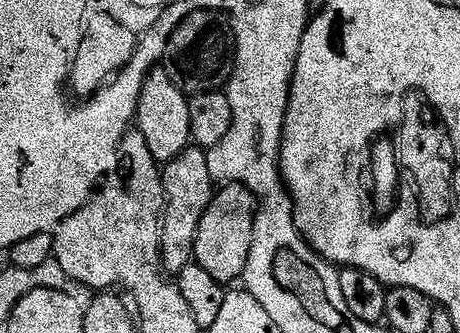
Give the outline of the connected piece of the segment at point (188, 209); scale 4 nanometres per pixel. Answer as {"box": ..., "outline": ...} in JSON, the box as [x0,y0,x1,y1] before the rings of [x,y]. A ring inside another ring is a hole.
{"box":[159,144,217,276],"outline":[[[192,144],[181,156],[166,163],[161,170],[163,187],[167,193],[167,204],[163,208],[163,220],[159,235],[159,247],[163,253],[163,268],[168,275],[177,276],[185,267],[192,265],[195,256],[197,228],[201,216],[217,193],[217,183],[209,176],[207,151]]]}

